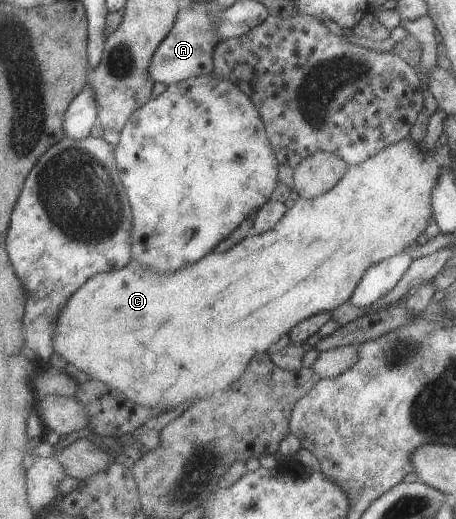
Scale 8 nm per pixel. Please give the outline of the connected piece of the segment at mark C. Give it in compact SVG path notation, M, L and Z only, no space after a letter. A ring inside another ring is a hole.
M409 136L386 145L365 161L348 166L341 179L325 193L312 199L297 198L269 231L255 235L255 237L243 238L243 241L231 251L213 251L185 271L177 271L171 275L157 275L139 263L132 263L123 269L115 270L115 273L101 272L99 275L95 275L95 279L89 279L77 291L77 295L71 297L65 306L65 311L61 313L61 317L57 321L59 325L54 338L54 351L59 352L79 371L87 373L95 380L111 384L111 387L116 387L136 404L147 406L158 415L175 409L175 406L181 405L185 401L195 403L215 392L227 391L228 387L233 386L243 377L243 372L255 354L263 354L270 345L273 345L282 335L289 333L304 319L321 312L331 312L338 305L347 302L354 287L369 267L395 254L401 254L425 231L425 227L432 217L430 195L439 171L437 163L432 158L434 152L422 150L422 144L417 145L414 139Z

